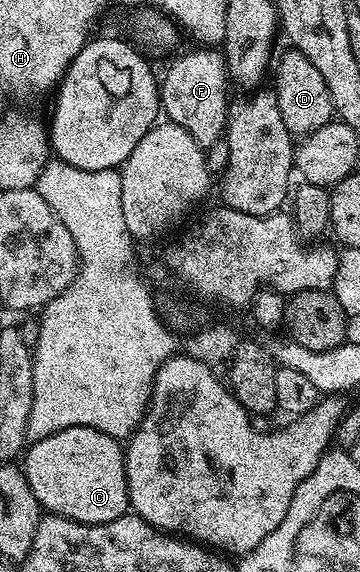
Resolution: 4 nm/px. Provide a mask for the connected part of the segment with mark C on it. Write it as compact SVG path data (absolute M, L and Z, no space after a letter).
M73 426L30 442L24 454L25 458L26 479L43 511L61 514L63 518L71 518L84 524L104 524L116 520L131 509L130 493L126 483L126 455L123 443L119 439L108 436L96 428Z

